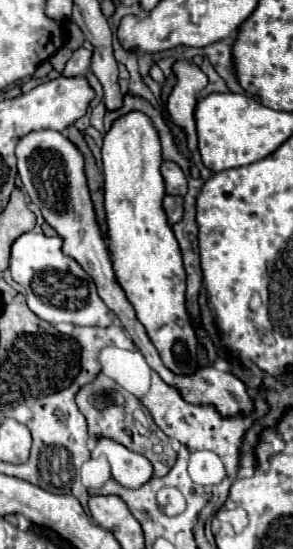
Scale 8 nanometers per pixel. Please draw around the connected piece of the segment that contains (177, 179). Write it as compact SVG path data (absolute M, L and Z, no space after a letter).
M164 162L160 170L162 170L164 182L166 182L166 194L186 196L186 176L184 176L182 168L174 162Z

